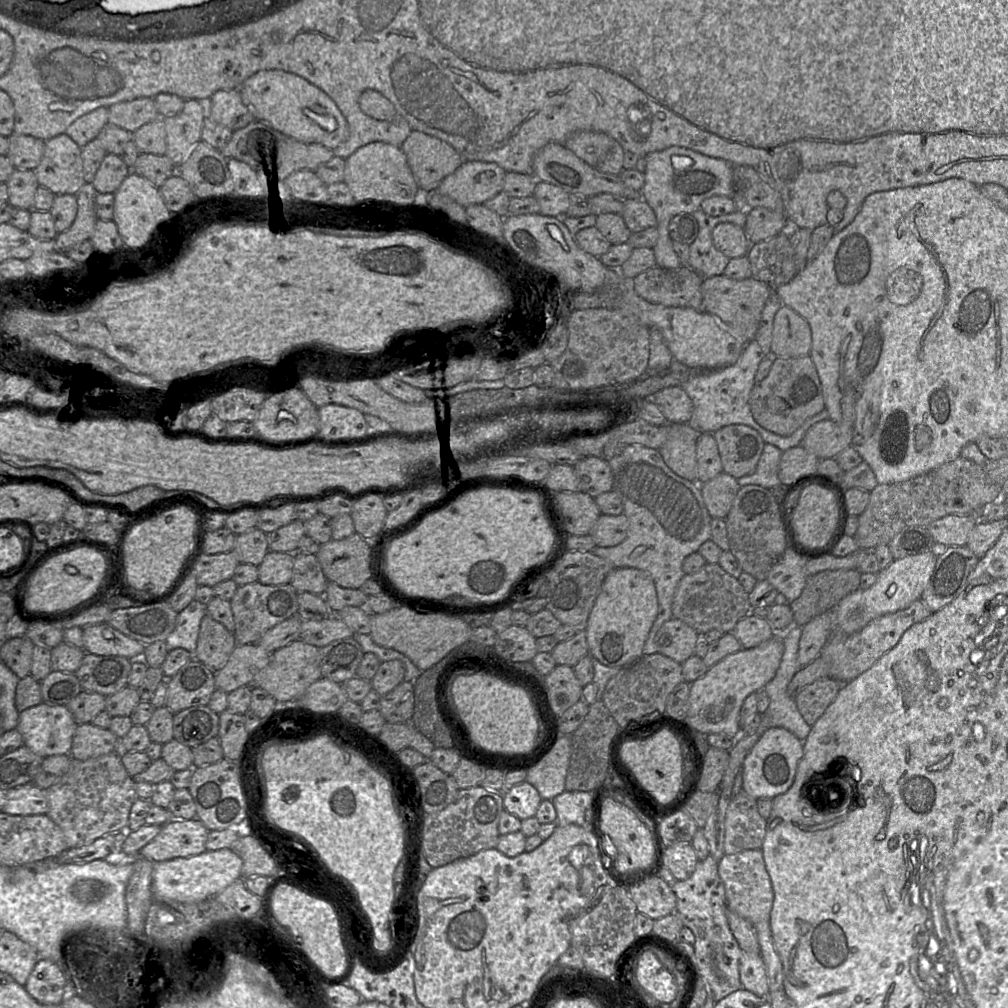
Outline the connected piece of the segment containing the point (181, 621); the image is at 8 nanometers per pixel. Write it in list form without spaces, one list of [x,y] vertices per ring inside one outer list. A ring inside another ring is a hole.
[[[195,599],[183,609],[178,614],[174,631],[165,640],[168,652],[183,648],[194,658],[200,624],[206,614],[206,605]]]

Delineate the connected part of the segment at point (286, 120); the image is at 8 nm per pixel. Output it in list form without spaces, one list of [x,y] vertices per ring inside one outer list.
[[[263,70],[237,88],[243,103],[248,106],[257,121],[267,123],[273,129],[306,144],[320,144],[331,150],[348,138],[348,124],[335,102],[321,89],[295,74],[282,70]]]

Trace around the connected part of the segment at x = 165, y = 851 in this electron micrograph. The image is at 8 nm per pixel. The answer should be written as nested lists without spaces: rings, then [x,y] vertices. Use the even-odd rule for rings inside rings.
[[[197,818],[170,819],[139,851],[139,856],[152,862],[160,862],[201,854],[207,850],[209,832]]]

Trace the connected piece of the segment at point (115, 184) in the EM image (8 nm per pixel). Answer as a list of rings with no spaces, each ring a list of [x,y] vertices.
[[[107,153],[91,184],[97,193],[114,194],[129,173],[129,167],[120,156]]]

